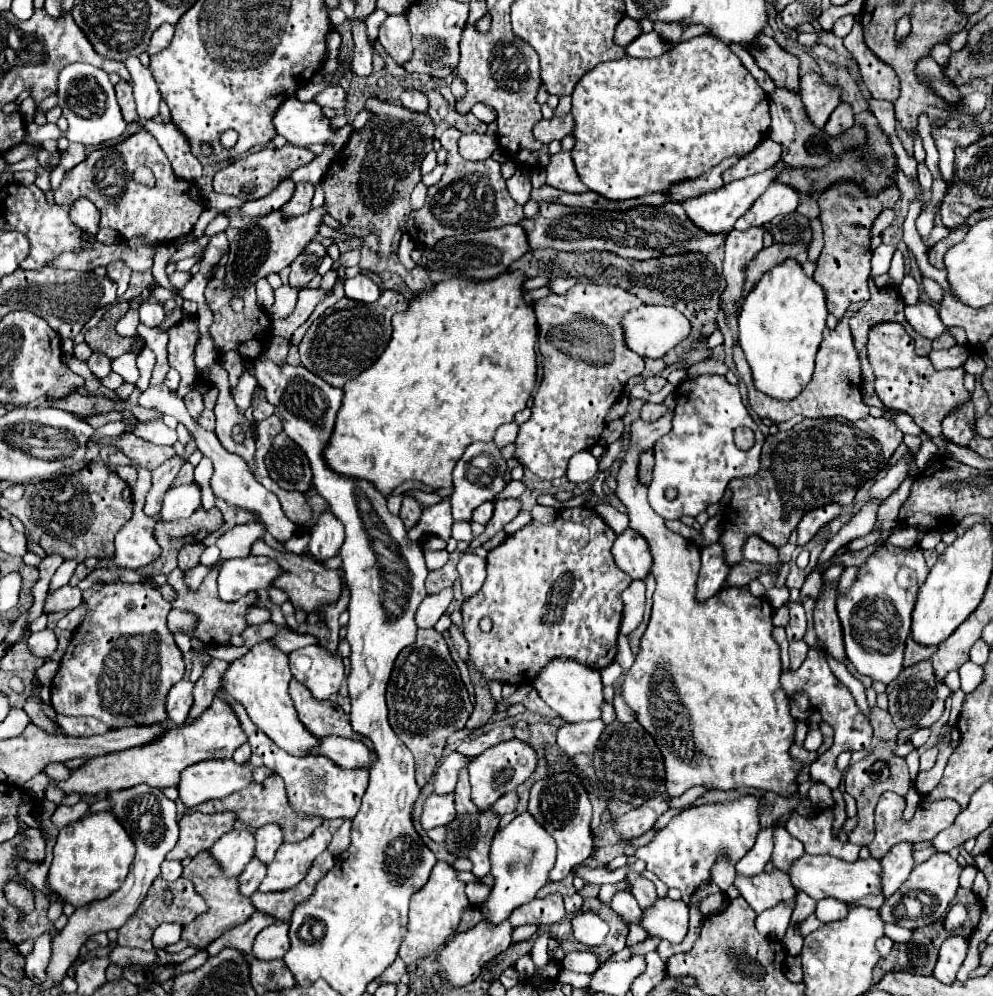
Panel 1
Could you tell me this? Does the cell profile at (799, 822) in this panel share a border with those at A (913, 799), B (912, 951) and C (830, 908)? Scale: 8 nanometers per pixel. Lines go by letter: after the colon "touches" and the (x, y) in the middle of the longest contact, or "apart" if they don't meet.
A: apart
B: apart
C: apart

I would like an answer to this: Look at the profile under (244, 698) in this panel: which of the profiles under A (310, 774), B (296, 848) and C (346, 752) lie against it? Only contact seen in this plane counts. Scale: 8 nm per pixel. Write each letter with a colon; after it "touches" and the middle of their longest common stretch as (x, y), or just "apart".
A: touches (264, 732)
B: apart
C: touches (313, 746)

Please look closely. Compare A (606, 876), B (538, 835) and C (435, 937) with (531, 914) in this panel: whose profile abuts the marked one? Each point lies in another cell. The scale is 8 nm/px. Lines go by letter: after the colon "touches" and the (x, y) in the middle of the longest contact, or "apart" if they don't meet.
A: apart
B: touches (521, 906)
C: apart

